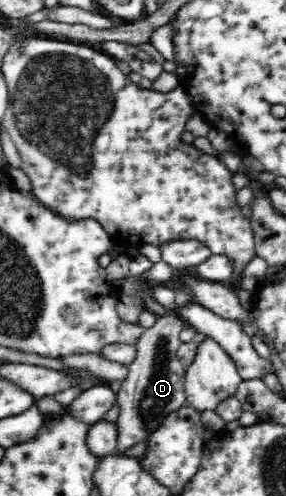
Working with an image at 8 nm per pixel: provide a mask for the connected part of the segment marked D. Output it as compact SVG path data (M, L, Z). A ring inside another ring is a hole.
M175 313L163 318L157 317L156 323L139 336L139 339L134 343L136 347L136 355L133 361L127 365L127 375L122 379L120 390L117 393L117 404L120 407L120 415L115 422L117 424L118 449L115 455L119 455L118 451L126 450L127 448L137 445L145 438L153 433L161 422L174 411L183 407L187 403L186 393L184 388L186 367L179 360L177 351L181 345L179 333L187 325L180 320Z

